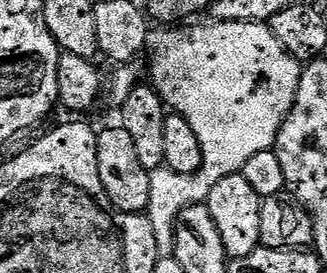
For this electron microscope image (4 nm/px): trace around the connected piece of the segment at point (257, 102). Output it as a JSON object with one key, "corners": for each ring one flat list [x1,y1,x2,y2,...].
{"corners":[[215,21,210,23,204,29,199,29,196,33,190,33,187,29,179,29,183,27,163,27,160,33,152,32,149,37,149,54,151,53,151,69,149,65,149,81,153,86,164,105,170,112,181,115,185,119,185,123,189,123,189,127,193,127,193,132,197,134,197,140,201,142,201,151,203,152,203,165,199,168,198,173,194,173,192,177,178,178,179,190,176,191,175,197,179,201,175,201,172,205,159,205,153,203,147,208,146,217,151,221,153,227,153,235,157,235,157,251,160,257,174,257,175,255,175,224,181,215,184,203,193,205,204,204,209,195,209,191,213,191,213,187,217,187,217,183,221,179,225,179,234,173,242,173,245,163,249,163,249,159,253,159,253,155,261,155,261,151,275,148,275,140,279,134,279,128,285,123,285,119,289,115,291,109,295,105,295,96,299,87,299,77,301,74,300,62,295,60,293,55,289,55,285,51,285,47,281,47,281,43,277,43,277,39,273,35,270,24,258,25,257,23,241,23,240,21]]}

